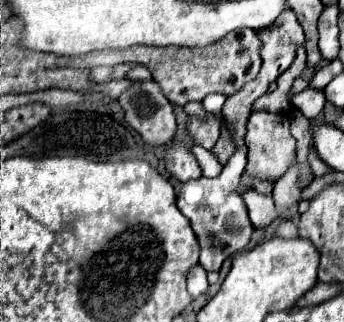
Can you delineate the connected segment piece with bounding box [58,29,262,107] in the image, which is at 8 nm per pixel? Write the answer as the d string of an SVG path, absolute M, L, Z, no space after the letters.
M236 29L222 37L220 41L204 47L204 49L186 49L186 47L146 47L146 45L134 45L128 49L108 49L108 51L96 51L82 57L72 59L60 59L58 67L70 67L70 69L94 69L100 65L120 65L120 63L140 63L148 67L152 73L152 79L160 85L164 97L184 107L192 101L204 101L210 93L220 95L234 95L238 93L248 81L256 79L262 59L260 59L260 47L262 41L258 39L258 33L252 29Z

